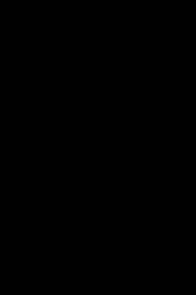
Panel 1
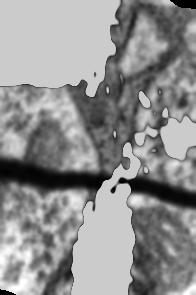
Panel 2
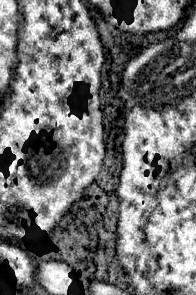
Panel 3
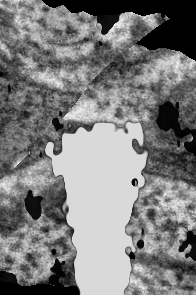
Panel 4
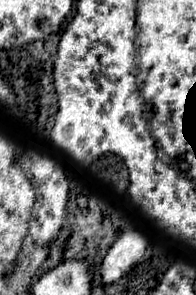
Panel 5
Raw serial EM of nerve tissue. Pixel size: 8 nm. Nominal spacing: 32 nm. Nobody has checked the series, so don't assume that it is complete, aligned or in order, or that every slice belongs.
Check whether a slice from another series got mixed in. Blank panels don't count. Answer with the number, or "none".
none

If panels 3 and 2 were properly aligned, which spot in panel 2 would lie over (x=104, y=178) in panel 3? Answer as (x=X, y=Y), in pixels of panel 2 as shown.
(x=107, y=149)

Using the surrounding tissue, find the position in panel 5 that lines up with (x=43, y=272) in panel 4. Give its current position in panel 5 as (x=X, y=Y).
(x=181, y=184)

